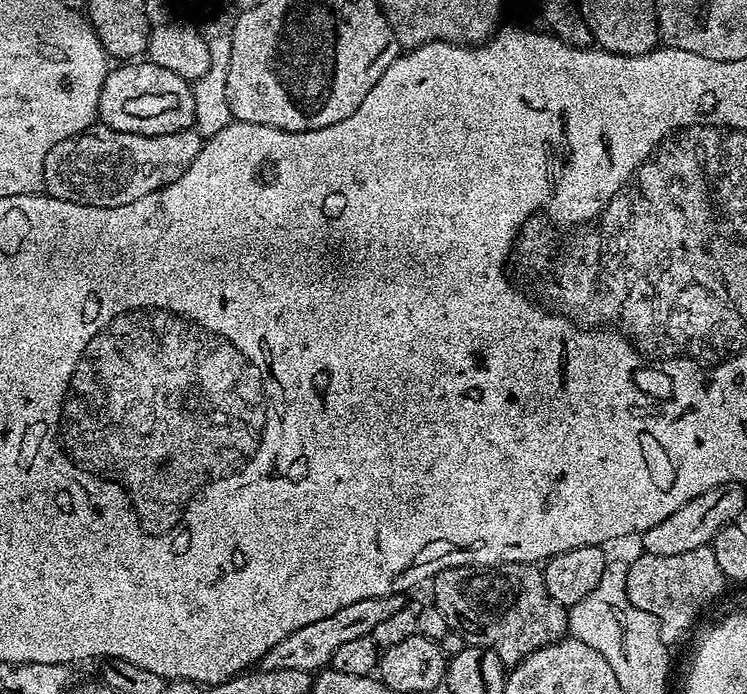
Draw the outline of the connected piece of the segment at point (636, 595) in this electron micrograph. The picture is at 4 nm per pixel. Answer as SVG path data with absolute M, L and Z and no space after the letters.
M698 546L698 550L686 550L682 554L670 554L669 556L649 556L640 554L636 561L628 564L626 574L626 594L638 610L646 610L660 623L660 637L662 642L669 646L675 646L684 636L684 631L696 620L696 615L726 587L726 581L722 570L718 570L718 561L714 559L714 550L710 546Z

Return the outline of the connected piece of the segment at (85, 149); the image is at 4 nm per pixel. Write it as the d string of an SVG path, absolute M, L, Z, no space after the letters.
M93 126L86 132L80 132L68 140L58 142L50 154L44 159L43 191L62 202L78 202L82 206L126 206L130 202L138 202L145 194L154 194L154 190L170 186L170 182L178 182L186 170L190 170L190 162L198 158L202 138L195 130L185 130L174 134L158 134L143 136L142 134L126 134L115 132L113 128Z

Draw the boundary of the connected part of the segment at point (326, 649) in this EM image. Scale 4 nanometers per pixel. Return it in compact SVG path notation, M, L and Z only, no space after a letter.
M403 595L380 596L379 598L362 598L362 602L354 602L350 606L342 606L330 618L321 618L319 622L310 622L310 626L302 626L302 630L294 630L290 638L282 638L278 646L271 648L262 659L258 667L262 670L306 670L313 674L329 667L334 653L345 642L351 642L363 636L371 636L385 618L398 614L406 606Z

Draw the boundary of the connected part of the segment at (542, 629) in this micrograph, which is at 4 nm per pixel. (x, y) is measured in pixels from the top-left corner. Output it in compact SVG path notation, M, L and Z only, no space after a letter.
M498 564L495 566L469 566L466 568L447 568L433 576L430 581L432 587L431 603L438 610L442 610L442 618L446 618L450 622L454 622L455 627L463 632L464 639L469 645L478 648L489 648L494 650L494 654L498 654L498 658L506 666L515 666L522 663L527 656L534 654L538 650L542 650L551 644L557 644L559 640L565 639L569 635L568 630L568 609L563 608L558 602L554 602L554 598L550 598L550 590L546 590L546 582L544 581L543 571L536 564Z

